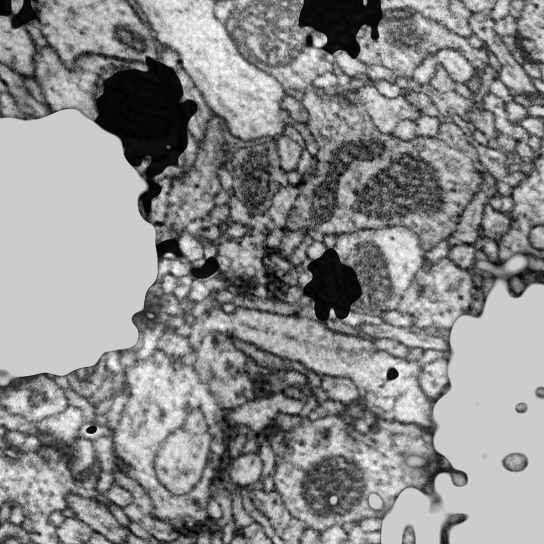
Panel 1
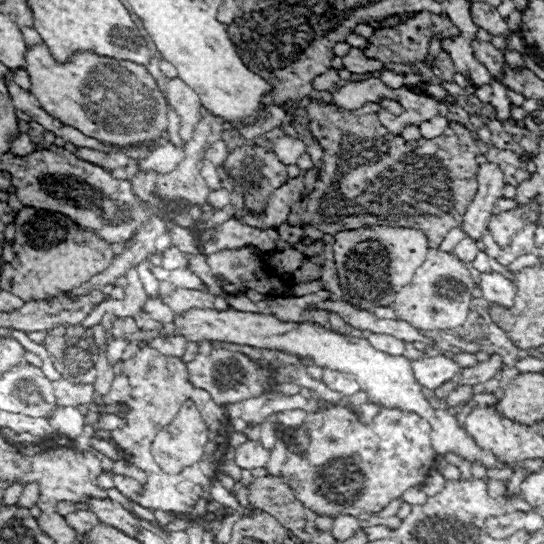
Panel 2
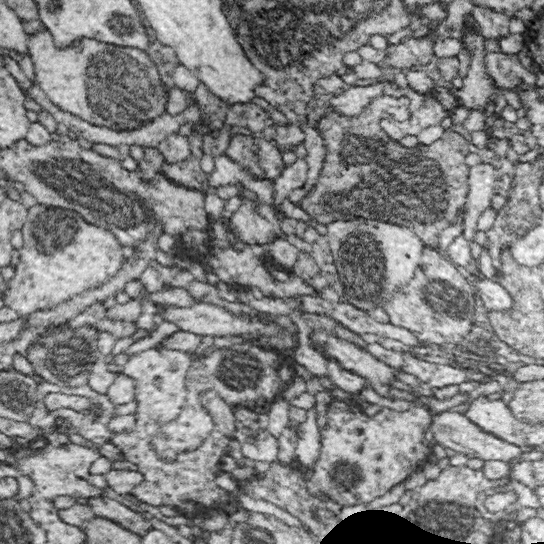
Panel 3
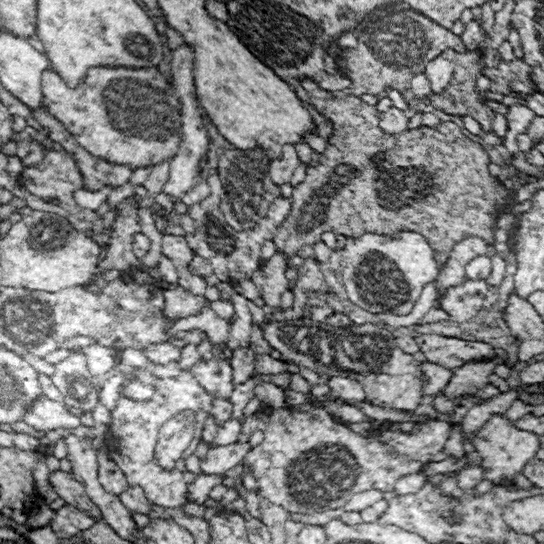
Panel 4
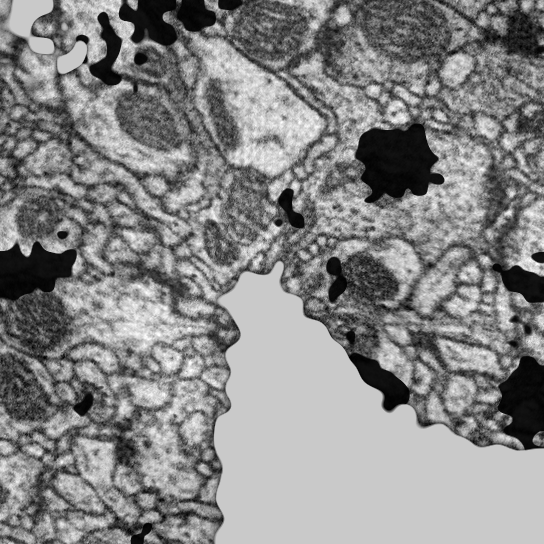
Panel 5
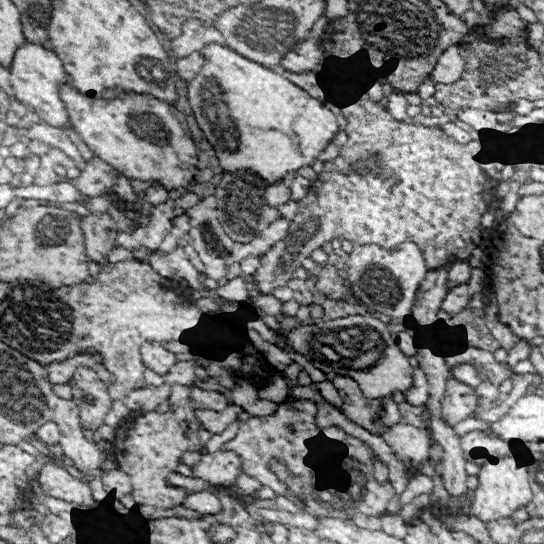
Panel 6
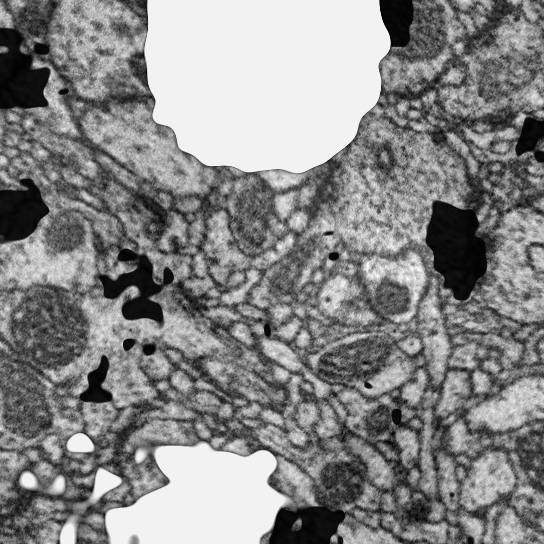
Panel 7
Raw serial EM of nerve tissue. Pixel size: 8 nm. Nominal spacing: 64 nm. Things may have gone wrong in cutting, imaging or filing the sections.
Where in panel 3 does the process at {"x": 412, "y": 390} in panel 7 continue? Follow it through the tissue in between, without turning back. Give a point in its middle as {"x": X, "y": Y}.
{"x": 437, "y": 376}

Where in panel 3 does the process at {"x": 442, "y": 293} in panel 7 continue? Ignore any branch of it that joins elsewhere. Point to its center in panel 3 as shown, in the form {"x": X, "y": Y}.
{"x": 460, "y": 254}

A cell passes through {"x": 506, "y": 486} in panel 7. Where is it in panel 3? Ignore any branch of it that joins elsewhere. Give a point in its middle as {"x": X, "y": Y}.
{"x": 490, "y": 414}

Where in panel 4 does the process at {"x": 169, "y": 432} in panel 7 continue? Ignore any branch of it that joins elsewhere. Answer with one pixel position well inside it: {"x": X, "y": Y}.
{"x": 132, "y": 442}

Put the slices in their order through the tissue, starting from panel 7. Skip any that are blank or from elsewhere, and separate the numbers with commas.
7, 6, 5, 4, 1, 2, 3

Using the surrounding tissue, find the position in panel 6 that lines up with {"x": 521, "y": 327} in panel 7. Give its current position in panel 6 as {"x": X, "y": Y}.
{"x": 516, "y": 344}

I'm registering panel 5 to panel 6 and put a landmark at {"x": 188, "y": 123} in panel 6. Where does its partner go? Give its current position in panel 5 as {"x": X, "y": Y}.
{"x": 192, "y": 124}

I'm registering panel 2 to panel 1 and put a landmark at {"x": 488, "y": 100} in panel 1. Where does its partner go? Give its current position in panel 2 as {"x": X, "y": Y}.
{"x": 494, "y": 94}

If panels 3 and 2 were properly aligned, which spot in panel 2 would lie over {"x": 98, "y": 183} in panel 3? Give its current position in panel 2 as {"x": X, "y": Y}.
{"x": 89, "y": 188}

